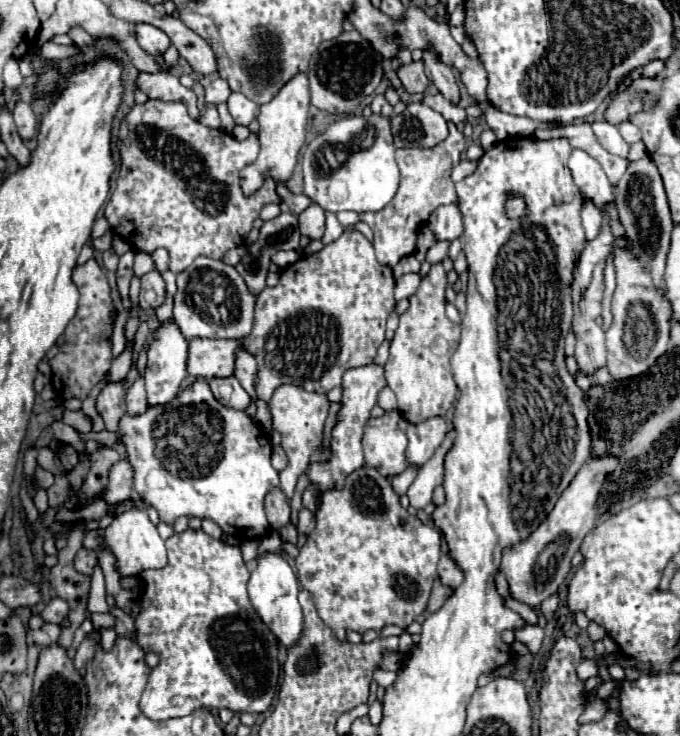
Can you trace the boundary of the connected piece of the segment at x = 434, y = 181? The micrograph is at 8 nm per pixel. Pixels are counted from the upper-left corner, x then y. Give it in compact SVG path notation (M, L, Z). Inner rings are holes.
M447 122L449 126L449 138L435 144L433 148L401 148L397 150L397 164L401 170L401 184L387 208L379 212L367 212L361 214L361 220L365 220L375 230L375 254L381 264L395 266L403 256L413 254L415 242L417 242L417 230L423 226L429 218L429 214L441 206L451 204L457 200L453 194L453 182L449 178L451 168L459 162L461 152L465 148L465 138L457 130L453 122Z

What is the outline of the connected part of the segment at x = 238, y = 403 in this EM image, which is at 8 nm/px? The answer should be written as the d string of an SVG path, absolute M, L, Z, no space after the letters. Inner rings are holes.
M229 376L229 378L211 378L209 386L211 386L213 394L217 394L217 398L221 398L227 406L231 406L235 410L245 410L249 406L249 402L251 402L251 396L241 388L241 384L237 382L235 376ZM219 386L231 386L233 388L231 396L227 396L227 398L219 396L219 390L217 390Z

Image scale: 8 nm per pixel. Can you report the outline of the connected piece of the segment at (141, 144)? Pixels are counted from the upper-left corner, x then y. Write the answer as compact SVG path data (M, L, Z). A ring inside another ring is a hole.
M149 100L147 104L137 104L129 114L127 118L121 122L121 128L119 128L119 150L121 150L121 170L119 170L119 180L117 180L117 188L105 208L105 218L109 220L113 232L117 232L121 238L125 238L133 248L141 250L141 252L153 252L155 248L167 248L169 254L171 254L171 272L179 274L183 272L197 256L211 256L215 260L223 260L223 256L227 254L227 250L231 248L237 248L241 244L245 244L245 238L255 222L255 218L259 218L259 212L265 204L269 202L275 202L275 200L281 200L277 194L275 194L275 180L273 178L265 178L263 186L253 192L251 196L245 196L243 190L241 190L241 184L239 184L239 170L243 170L247 164L253 164L257 160L257 154L259 154L259 140L255 134L251 134L247 140L239 142L235 140L231 134L223 132L223 130L213 130L205 124L201 124L199 120L193 120L189 114L187 114L187 106L181 104L181 102L163 102L163 100Z

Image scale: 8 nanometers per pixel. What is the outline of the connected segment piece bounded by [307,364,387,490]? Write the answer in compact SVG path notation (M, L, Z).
M369 364L363 368L353 368L351 372L345 372L343 384L341 384L343 386L343 398L341 398L343 408L337 416L337 426L333 428L333 434L331 434L331 448L333 448L331 460L323 462L323 464L312 464L307 474L309 482L317 484L319 490L327 490L333 486L341 488L345 476L365 464L363 462L363 448L361 448L363 424L371 416L371 408L377 404L379 388L383 388L385 384L387 382L383 376L383 366L377 366L377 364Z

